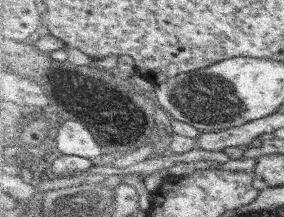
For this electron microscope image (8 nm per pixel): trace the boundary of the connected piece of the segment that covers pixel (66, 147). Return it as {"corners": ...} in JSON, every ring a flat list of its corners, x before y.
{"corners":[[66,121,52,136,60,155,76,155,98,162,104,154,92,131,80,121]]}

